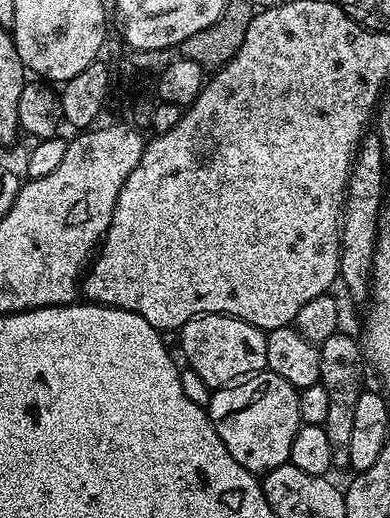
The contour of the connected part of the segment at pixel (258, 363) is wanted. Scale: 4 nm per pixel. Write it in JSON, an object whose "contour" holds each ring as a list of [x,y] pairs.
{"contour":[[[203,313],[200,317],[191,317],[190,320],[178,331],[180,337],[180,349],[184,352],[187,368],[198,371],[202,379],[212,390],[224,388],[225,385],[231,385],[245,377],[251,377],[254,373],[265,372],[268,368],[266,363],[266,339],[267,332],[250,323],[246,323],[237,317],[230,317],[226,313]]]}

